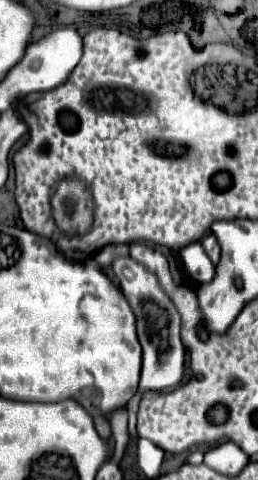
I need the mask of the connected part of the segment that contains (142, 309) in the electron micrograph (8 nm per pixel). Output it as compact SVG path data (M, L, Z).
M131 256L115 258L111 268L119 280L119 286L125 294L125 298L129 300L129 304L137 316L137 336L143 346L141 384L139 384L135 398L127 406L129 410L135 410L143 392L151 392L151 390L163 392L167 388L177 386L185 376L185 346L183 346L181 334L179 334L181 316L179 316L175 304L171 302L171 298L167 298L167 294L159 286L159 280L155 280L155 274L149 274L149 270L145 266L139 266L139 262L135 262Z

